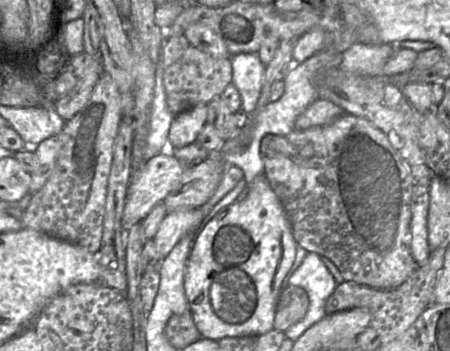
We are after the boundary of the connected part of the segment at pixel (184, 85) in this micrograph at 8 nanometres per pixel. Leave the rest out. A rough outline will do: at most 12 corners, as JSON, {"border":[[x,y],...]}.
{"border":[[172,35],[162,47],[175,116],[209,104],[232,81],[215,59]]}

